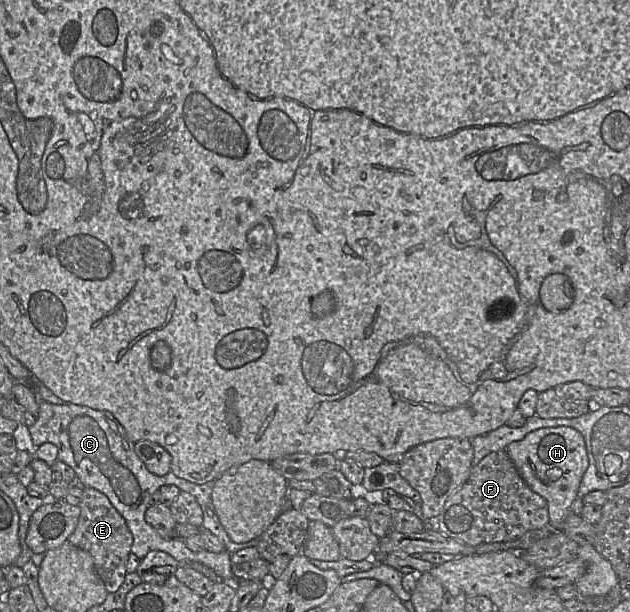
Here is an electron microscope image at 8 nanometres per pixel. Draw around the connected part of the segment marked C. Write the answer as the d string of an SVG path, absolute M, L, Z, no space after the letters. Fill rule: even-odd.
M40 401L38 415L32 419L32 424L28 426L28 429L36 449L44 443L56 445L58 448L57 460L73 468L77 475L77 482L82 487L94 488L108 497L125 519L133 535L132 553L142 559L150 551L163 551L174 557L180 565L190 565L192 562L201 563L214 570L223 582L234 584L231 554L244 548L256 547L258 538L244 543L235 543L230 539L213 506L212 490L215 480L196 484L177 477L171 471L164 476L151 473L137 456L134 443L128 439L124 427L106 410L96 410L73 403L56 405ZM165 485L176 485L181 491L188 492L197 499L203 511L202 526L224 543L225 551L214 553L205 549L194 552L187 547L184 539L165 539L146 522L145 512L150 506L152 495Z

